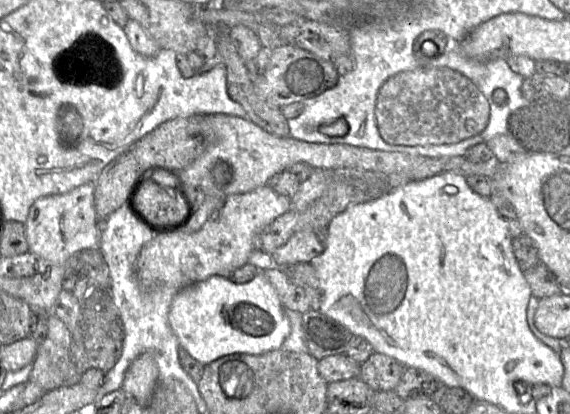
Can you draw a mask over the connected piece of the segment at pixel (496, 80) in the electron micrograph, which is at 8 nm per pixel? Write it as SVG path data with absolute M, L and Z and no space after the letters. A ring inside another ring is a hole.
M449 52L439 58L439 66L437 67L450 68L471 80L471 82L484 95L489 104L488 124L480 134L457 143L414 147L396 145L396 149L404 150L407 154L432 158L463 155L467 149L478 143L486 142L496 136L508 134L509 120L512 114L527 105L527 101L523 97L521 91L521 87L525 79L513 72L505 60L498 59L488 62L479 62L468 59L467 57L455 52Z

